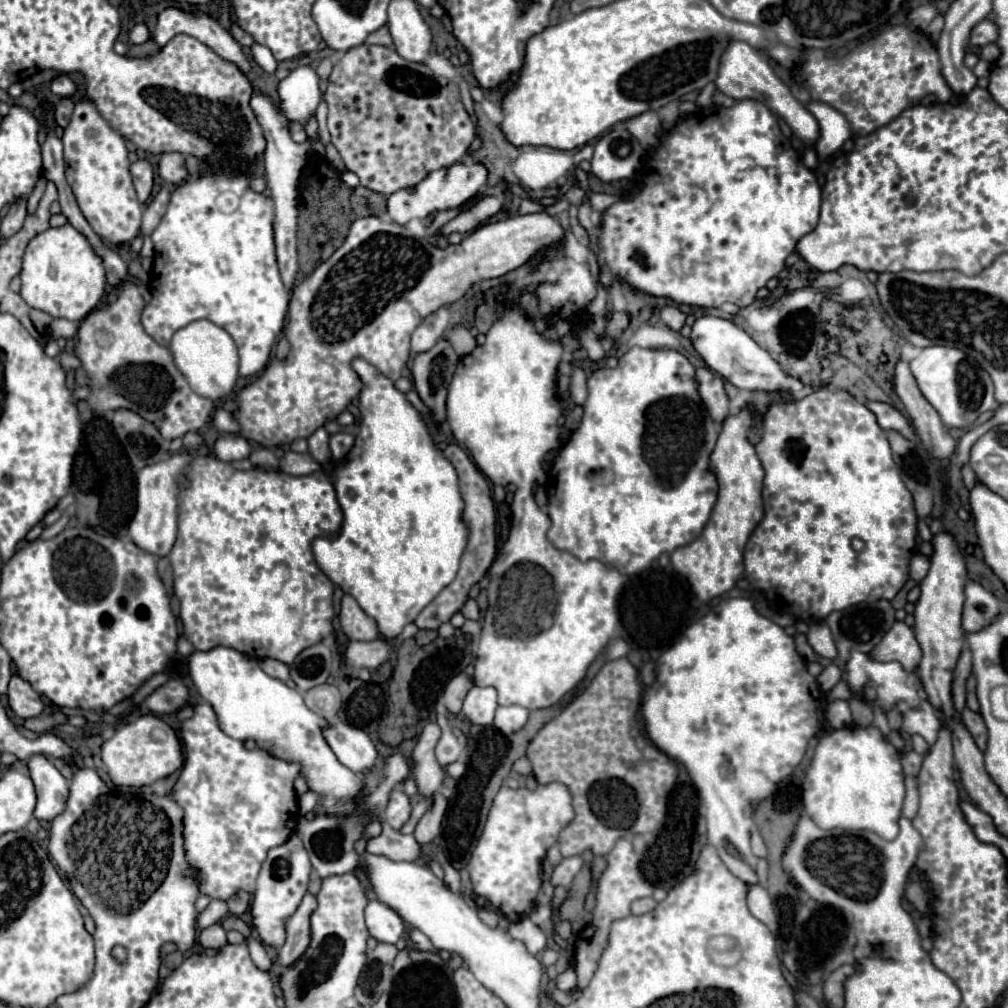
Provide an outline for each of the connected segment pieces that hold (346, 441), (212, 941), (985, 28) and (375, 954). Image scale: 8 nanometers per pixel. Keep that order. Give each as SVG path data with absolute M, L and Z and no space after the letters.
M340 431L340 433L330 435L330 451L332 451L334 461L344 459L344 453L348 453L348 449L352 449L352 441L354 441L354 437L348 431Z
M216 923L216 925L208 927L208 929L204 929L204 931L200 933L198 941L200 941L200 945L202 945L204 949L220 949L220 947L224 947L224 945L228 943L226 931L222 929L220 923Z
M980 21L970 35L970 43L972 45L986 45L986 43L994 43L998 39L998 25L994 21Z
M378 943L374 947L374 951L368 955L370 957L370 963L382 963L382 965L392 965L394 957L396 957L396 947L394 945L388 945L388 943Z

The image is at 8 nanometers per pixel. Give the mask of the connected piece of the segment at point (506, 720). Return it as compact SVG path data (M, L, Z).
M508 705L508 707L498 707L496 709L496 719L494 727L500 729L504 735L520 731L528 723L530 711L520 707L520 705Z

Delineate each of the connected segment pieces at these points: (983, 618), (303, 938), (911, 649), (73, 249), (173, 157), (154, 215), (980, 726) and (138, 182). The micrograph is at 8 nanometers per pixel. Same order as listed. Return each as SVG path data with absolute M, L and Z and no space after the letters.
M966 583L966 603L962 613L962 629L964 633L980 631L994 623L994 619L1000 615L1000 601L996 595L982 587L980 583Z
M306 893L302 897L302 903L298 905L296 913L288 919L286 925L286 943L278 951L278 959L282 965L290 965L304 953L310 941L310 913L316 909L316 897L312 893Z
M896 621L888 631L888 637L880 641L880 649L872 651L872 657L876 657L878 661L898 661L912 673L920 663L922 649L916 641L914 629L908 627L904 621Z
M70 223L62 227L50 227L28 243L20 279L20 295L30 307L76 323L92 313L106 293L106 269L102 265L102 257Z
M162 153L160 155L160 165L158 165L158 175L172 185L182 183L188 177L184 155L182 153Z
M164 185L158 195L146 205L144 209L144 217L142 217L142 235L150 235L152 229L156 229L156 225L160 223L162 215L166 213L166 207L168 207L168 201L170 201L170 189L168 185Z
M964 709L964 711L962 711L962 721L964 721L968 733L972 735L972 739L976 741L978 749L980 749L980 751L986 751L988 731L986 731L986 725L984 725L980 713L974 713L974 711L970 711L970 709Z
M134 161L130 165L130 173L132 173L136 193L138 193L138 201L146 203L146 199L150 197L152 185L154 185L154 169L150 161Z

